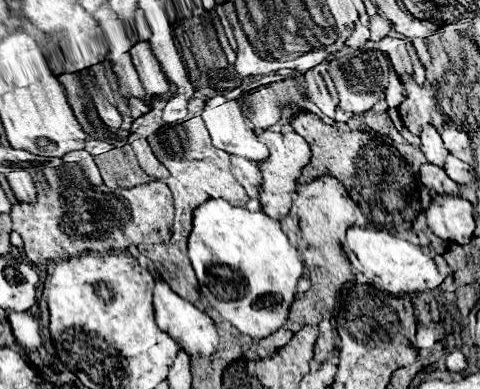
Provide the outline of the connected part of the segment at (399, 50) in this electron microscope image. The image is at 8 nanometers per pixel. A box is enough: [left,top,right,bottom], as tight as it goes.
[377,36,413,76]

